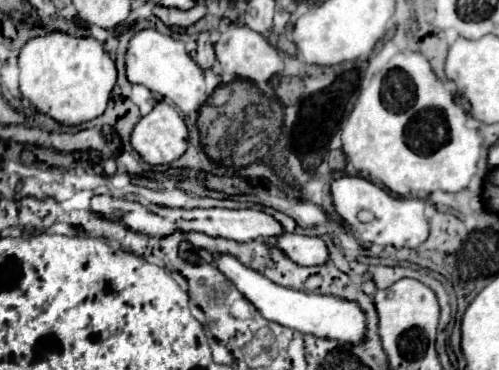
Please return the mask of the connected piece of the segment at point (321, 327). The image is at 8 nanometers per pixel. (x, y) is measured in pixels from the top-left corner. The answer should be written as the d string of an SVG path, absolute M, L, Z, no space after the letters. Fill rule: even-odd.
M222 254L214 260L214 266L258 308L258 312L276 324L282 324L286 328L298 330L302 334L310 334L324 340L338 340L344 344L364 344L366 342L366 314L358 306L358 302L340 298L340 296L326 296L326 294L312 294L312 292L300 292L294 288L286 288L280 284L274 284L260 272L244 266L238 258L230 254Z

